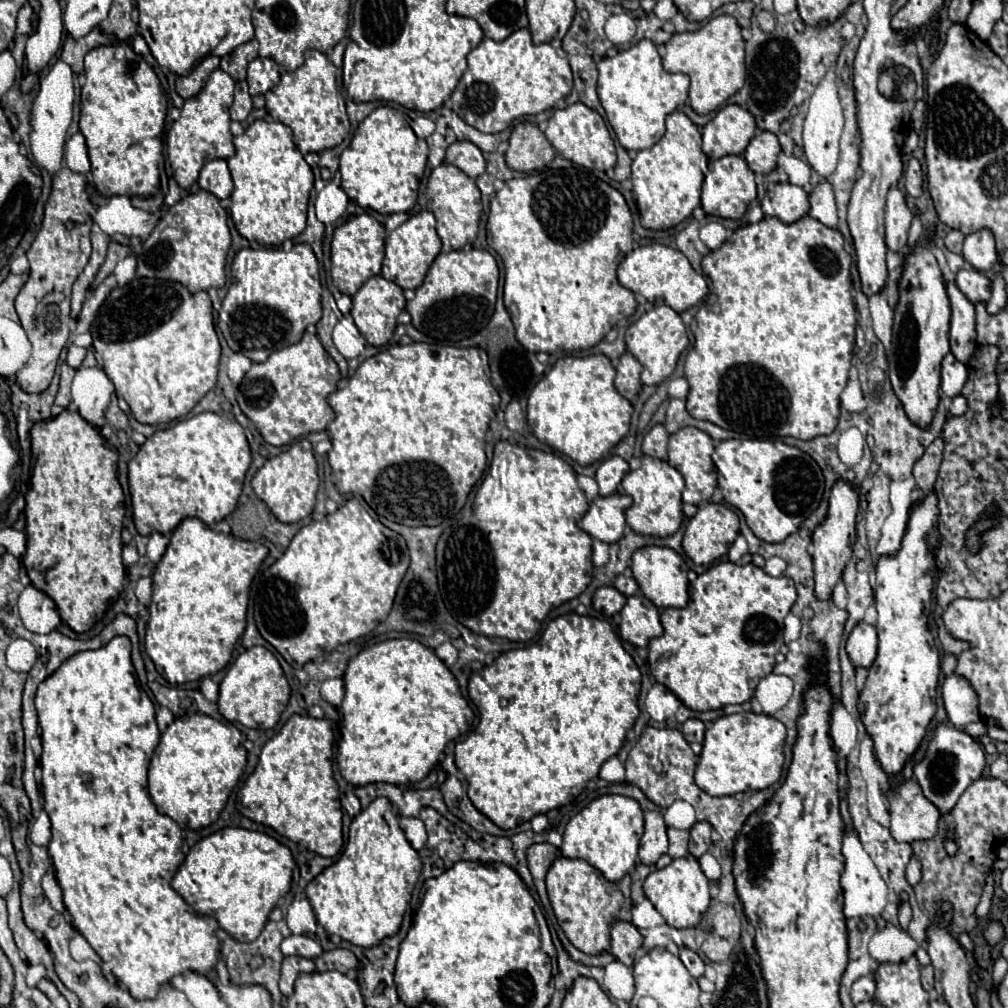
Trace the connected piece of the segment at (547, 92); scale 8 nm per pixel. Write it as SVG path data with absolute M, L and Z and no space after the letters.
M518 29L504 41L492 41L484 37L476 49L468 55L468 73L474 81L464 81L452 93L452 111L462 117L468 125L476 127L482 133L500 133L510 127L516 117L536 115L546 109L552 109L558 99L564 99L572 91L572 71L564 49L556 49L550 43L532 43L528 29Z

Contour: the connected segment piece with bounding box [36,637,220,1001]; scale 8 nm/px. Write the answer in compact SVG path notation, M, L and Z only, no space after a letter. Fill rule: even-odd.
M114 637L108 645L96 649L96 651L82 651L72 655L68 661L64 661L60 665L60 669L56 669L46 681L40 683L38 693L36 693L36 711L38 711L38 723L40 723L40 731L42 731L42 793L44 793L44 811L48 813L50 821L52 821L52 841L48 845L48 853L52 857L52 863L56 867L56 879L58 885L62 889L64 895L64 905L68 909L68 913L72 915L72 923L74 927L80 931L80 935L92 945L92 949L98 953L98 957L102 961L112 961L112 973L118 979L120 985L124 985L130 995L138 1001L146 1001L146 999L154 999L158 995L158 989L166 983L170 983L176 975L186 975L186 973L200 973L200 975L208 975L218 959L220 959L220 939L218 939L218 921L214 917L206 917L206 915L198 915L198 913L190 913L190 905L184 903L184 899L170 887L172 877L176 873L176 869L182 865L185 859L184 851L182 851L182 831L176 825L176 821L172 821L166 815L160 815L152 803L152 799L148 797L148 783L146 783L146 771L148 771L148 763L150 757L158 745L156 737L160 737L160 731L156 727L156 719L154 719L154 705L150 703L148 695L138 687L136 677L134 677L134 667L130 661L130 641L128 637ZM86 775L92 775L92 785L86 789L82 785L82 779Z

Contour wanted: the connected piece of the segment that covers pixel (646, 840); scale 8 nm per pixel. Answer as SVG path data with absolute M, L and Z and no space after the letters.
M646 811L644 813L646 825L644 835L640 841L638 857L646 865L654 865L660 855L668 851L668 837L666 837L666 823L660 811Z

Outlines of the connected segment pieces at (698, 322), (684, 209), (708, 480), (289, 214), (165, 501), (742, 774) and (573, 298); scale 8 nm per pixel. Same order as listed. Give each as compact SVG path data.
M804 215L794 223L782 223L776 217L764 217L758 223L736 229L730 239L716 251L710 251L702 261L702 271L712 279L712 289L708 299L699 307L694 319L694 344L687 351L684 361L684 377L690 385L690 393L686 397L686 409L692 417L712 421L724 429L732 429L736 433L744 433L756 439L780 439L792 435L796 439L814 439L818 435L828 435L834 431L840 415L840 393L848 383L852 345L854 345L854 329L856 329L856 311L850 295L850 267L852 257L844 251L844 237L838 229L830 229L820 221Z
M670 113L666 117L664 137L650 149L638 151L632 161L632 195L636 199L642 227L670 229L692 215L700 205L700 187L704 181L702 169L692 159L702 159L700 129L684 115Z
M684 427L684 429L670 435L668 463L674 469L678 469L686 481L686 487L682 491L684 503L700 505L700 501L708 501L712 497L712 493L716 489L716 479L718 479L718 469L712 461L712 453L714 453L714 443L712 443L710 435L706 435L704 431L700 431L696 427Z
M254 121L244 135L234 137L236 155L228 159L234 181L230 195L232 221L242 237L258 245L282 245L306 229L308 197L314 175L292 139L292 129L284 123Z
M204 411L156 431L128 463L132 515L138 533L166 535L186 517L198 517L214 527L236 509L250 463L251 449L244 429L230 417Z
M752 711L724 715L706 729L694 781L714 797L734 795L748 789L766 789L782 775L784 739L786 727L772 715L758 715Z
M556 157L548 167L544 167L540 173L524 177L524 179L510 179L504 183L504 189L494 195L490 201L490 213L488 213L488 245L502 257L504 271L506 271L506 283L504 283L504 305L512 317L514 329L516 329L516 339L524 345L528 351L544 351L544 353L556 353L556 351L574 351L574 349L590 349L594 347L618 321L630 317L636 309L636 299L634 293L626 287L622 287L616 279L616 267L618 263L628 255L628 251L634 248L633 240L633 218L630 209L626 205L626 199L618 189L608 185L606 181L598 179L592 175L588 169L572 165L564 161L562 157Z

